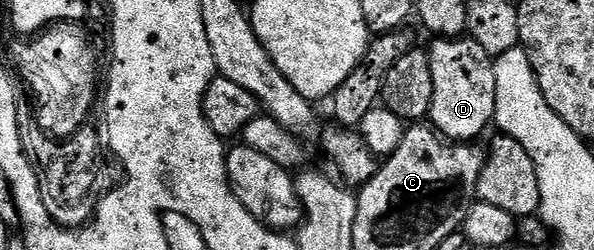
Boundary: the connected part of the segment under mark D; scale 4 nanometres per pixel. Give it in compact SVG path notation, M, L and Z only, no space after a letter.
M469 36L439 38L428 46L432 68L432 104L428 122L443 139L466 144L478 137L494 120L496 108L496 76L488 52Z

